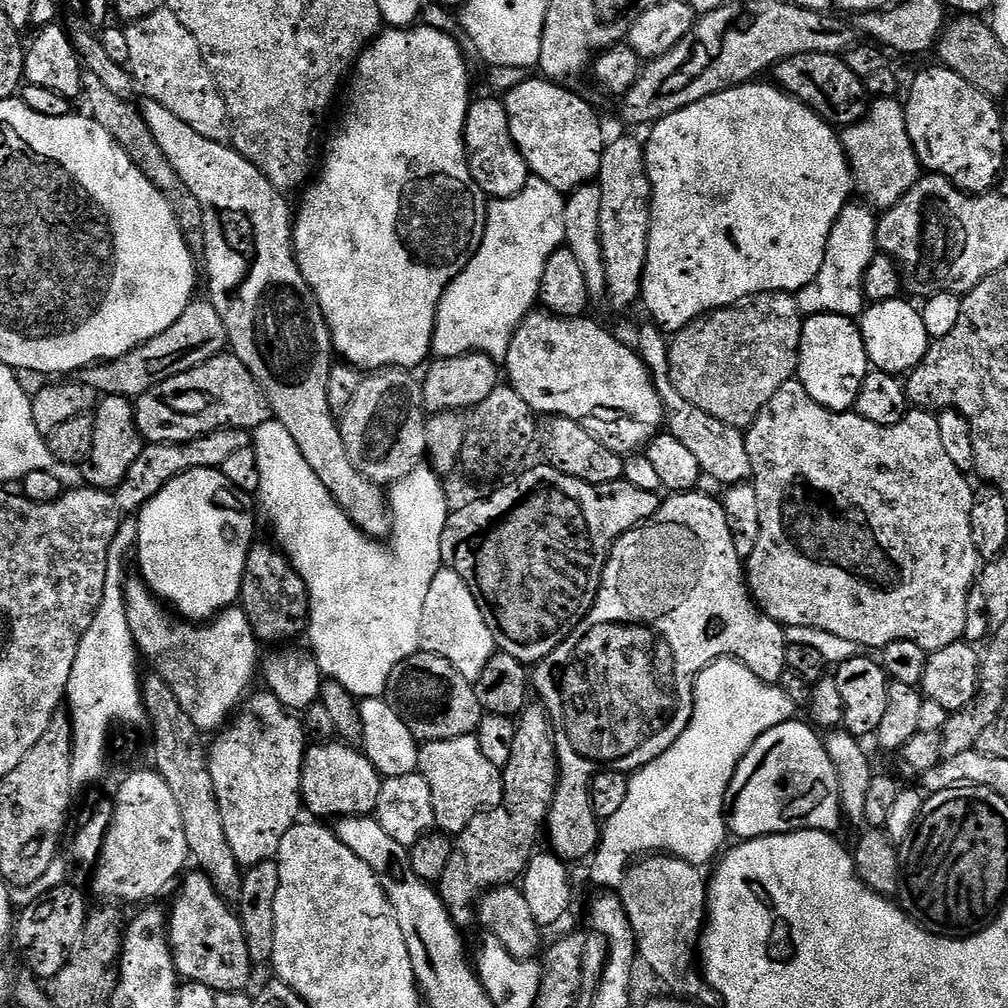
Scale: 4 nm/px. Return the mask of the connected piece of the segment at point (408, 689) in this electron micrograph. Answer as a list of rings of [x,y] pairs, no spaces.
[[[427,650],[415,652],[406,658],[406,662],[394,666],[386,696],[402,722],[406,722],[410,734],[424,744],[471,736],[486,714],[478,702],[474,684],[467,681],[445,657]]]

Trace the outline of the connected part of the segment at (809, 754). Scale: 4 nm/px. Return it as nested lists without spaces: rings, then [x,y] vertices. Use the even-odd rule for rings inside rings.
[[[793,718],[766,730],[752,749],[741,755],[724,799],[724,819],[733,837],[745,841],[806,830],[835,833],[842,824],[834,762],[826,754],[821,733],[801,720]]]

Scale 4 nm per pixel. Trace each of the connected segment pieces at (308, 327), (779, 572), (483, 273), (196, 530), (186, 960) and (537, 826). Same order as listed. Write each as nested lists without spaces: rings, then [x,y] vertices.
[[[145,99],[143,103],[144,121],[146,126],[150,126],[150,134],[154,134],[154,142],[158,142],[162,154],[166,154],[166,162],[170,162],[170,166],[174,166],[174,170],[178,170],[178,178],[182,178],[182,182],[186,182],[186,186],[190,186],[190,194],[194,194],[194,198],[198,198],[198,202],[202,206],[202,218],[204,219],[202,251],[204,251],[204,260],[208,263],[209,293],[207,292],[207,295],[212,301],[214,310],[218,310],[218,315],[222,317],[222,324],[226,326],[228,348],[231,355],[237,356],[246,366],[246,370],[250,370],[250,374],[254,374],[254,378],[268,397],[271,415],[280,420],[282,426],[286,426],[286,430],[290,430],[290,438],[294,438],[294,442],[298,442],[298,450],[302,450],[302,458],[306,458],[306,462],[310,462],[310,470],[314,470],[314,474],[318,476],[318,482],[322,482],[322,486],[326,486],[326,490],[330,490],[330,494],[336,499],[338,506],[352,519],[359,532],[363,532],[365,536],[371,536],[373,540],[383,541],[392,530],[392,513],[388,511],[388,497],[385,489],[381,485],[371,484],[357,470],[354,462],[350,462],[350,454],[346,454],[346,442],[342,442],[340,425],[337,417],[333,416],[330,410],[330,401],[326,398],[326,386],[330,382],[330,370],[334,363],[332,335],[328,329],[326,318],[322,314],[322,306],[318,306],[318,298],[313,294],[312,287],[306,282],[306,278],[302,278],[302,270],[296,261],[296,252],[292,248],[293,209],[291,207],[288,209],[287,202],[280,197],[283,196],[281,189],[275,188],[241,152],[236,151],[235,147],[219,140],[202,138],[202,134],[198,134],[198,130],[190,130],[190,126],[186,126],[186,122],[182,122],[182,118],[178,118],[178,114],[166,110],[166,106],[162,106],[158,102]]]
[[[793,378],[787,380],[778,389],[778,394],[774,394],[774,398],[770,398],[770,402],[766,402],[766,406],[762,406],[758,418],[752,424],[751,428],[747,429],[744,441],[746,442],[746,450],[750,454],[750,462],[752,463],[751,479],[754,481],[754,487],[758,494],[756,545],[754,546],[754,554],[746,557],[746,579],[748,590],[751,592],[753,600],[755,600],[757,608],[765,616],[769,616],[775,624],[779,624],[785,629],[817,628],[823,632],[838,634],[838,638],[846,638],[846,642],[859,644],[861,649],[864,650],[872,650],[868,648],[883,650],[890,642],[909,640],[910,642],[918,642],[918,646],[922,646],[924,652],[931,654],[951,644],[961,643],[964,640],[964,631],[966,630],[966,598],[970,594],[970,590],[977,583],[978,573],[982,567],[978,550],[974,550],[974,537],[970,535],[970,510],[972,509],[974,488],[968,485],[969,477],[965,473],[960,472],[958,466],[954,466],[954,462],[950,462],[949,456],[946,455],[946,449],[942,447],[942,438],[938,431],[936,416],[931,411],[909,410],[902,418],[902,422],[898,422],[894,426],[878,426],[866,418],[857,416],[855,411],[831,412],[829,408],[818,406],[818,402],[814,402],[814,398],[810,398],[810,394],[806,394],[806,390],[800,385],[799,379]]]
[[[532,178],[517,196],[489,203],[486,234],[478,254],[450,282],[440,299],[432,339],[433,357],[445,360],[481,352],[491,360],[503,361],[518,326],[537,307],[546,262],[564,244],[565,199],[565,193]]]
[[[199,468],[174,478],[154,498],[150,498],[135,517],[134,558],[140,563],[139,575],[148,589],[169,609],[177,608],[189,622],[207,622],[239,601],[248,551],[256,536],[256,520],[243,495],[232,487],[219,468]]]
[[[199,870],[190,872],[183,877],[184,885],[172,904],[172,912],[170,908],[166,916],[176,971],[185,981],[210,986],[217,994],[244,992],[252,980],[254,965],[250,950],[246,950],[239,915],[233,905],[218,894],[208,876]]]
[[[532,702],[525,707],[516,720],[514,750],[510,753],[510,762],[503,768],[504,797],[498,807],[490,812],[476,816],[466,826],[466,830],[455,837],[450,854],[450,863],[446,865],[446,874],[438,881],[438,891],[442,902],[448,907],[452,921],[457,926],[473,923],[474,909],[485,892],[493,888],[512,886],[523,877],[532,857],[538,852],[536,843],[542,840],[542,833],[548,823],[548,812],[554,802],[556,788],[560,785],[560,759],[556,757],[556,739],[552,737],[552,723],[547,712],[539,703]]]

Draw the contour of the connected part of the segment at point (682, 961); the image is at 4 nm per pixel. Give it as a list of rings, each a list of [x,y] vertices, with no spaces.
[[[648,854],[637,859],[625,871],[624,883],[618,889],[620,901],[630,918],[630,926],[636,935],[636,951],[639,959],[669,988],[669,993],[680,998],[700,996],[706,992],[706,981],[698,964],[698,944],[706,923],[708,907],[708,880],[697,865],[679,860],[667,854]]]

